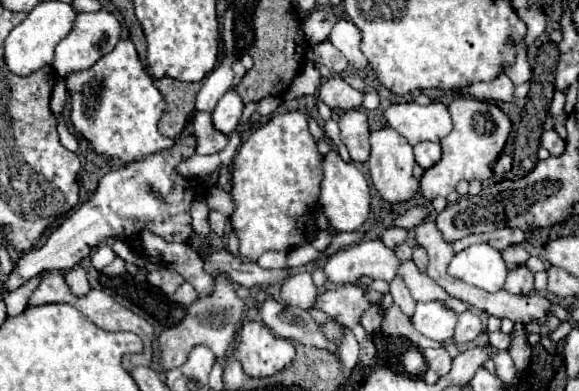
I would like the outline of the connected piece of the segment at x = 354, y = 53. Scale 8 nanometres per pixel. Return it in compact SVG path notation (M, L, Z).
M340 20L328 38L348 60L348 64L356 70L366 68L364 54L360 52L360 30L350 22L350 20Z

